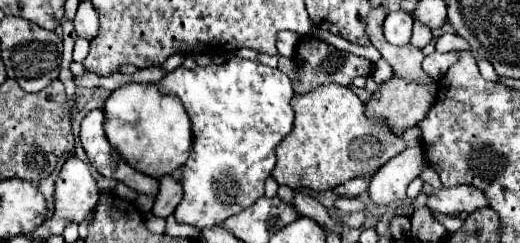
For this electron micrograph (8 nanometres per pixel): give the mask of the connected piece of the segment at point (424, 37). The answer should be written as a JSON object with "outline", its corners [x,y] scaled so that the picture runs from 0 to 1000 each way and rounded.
{"outline":[[[796,86],[796,136],[792,136],[788,177],[792,177],[792,185],[804,185],[804,193],[815,202],[815,193],[827,177],[827,160],[831,160],[831,128],[823,128],[823,119],[815,111],[815,95]]]}

